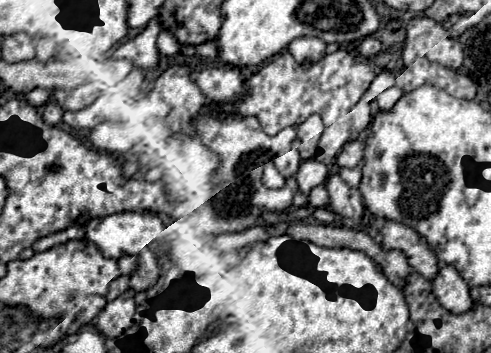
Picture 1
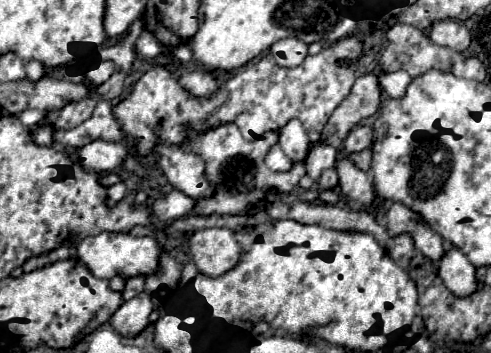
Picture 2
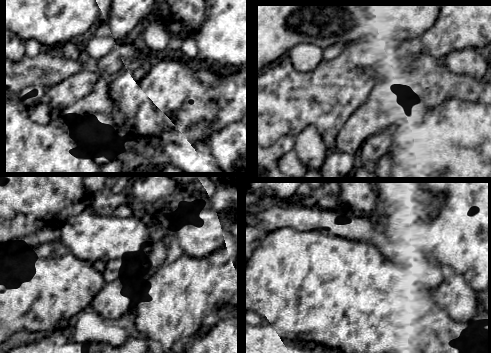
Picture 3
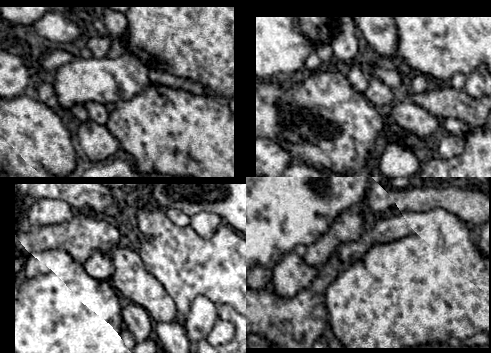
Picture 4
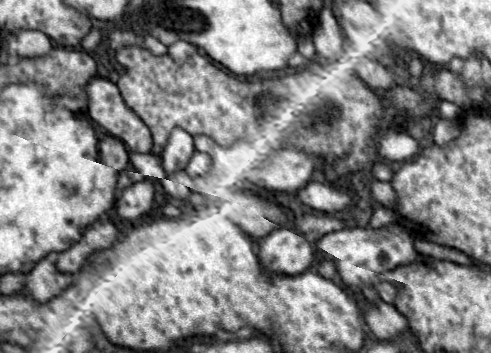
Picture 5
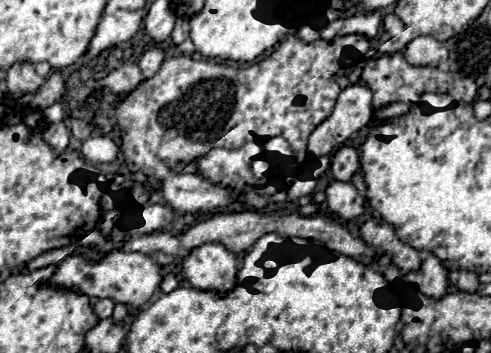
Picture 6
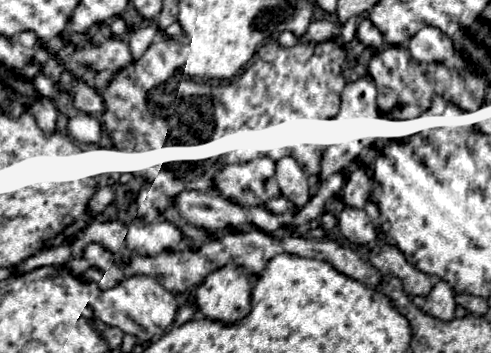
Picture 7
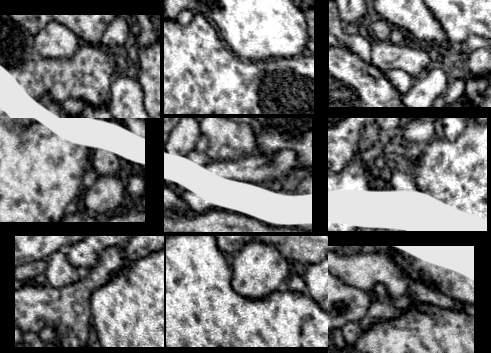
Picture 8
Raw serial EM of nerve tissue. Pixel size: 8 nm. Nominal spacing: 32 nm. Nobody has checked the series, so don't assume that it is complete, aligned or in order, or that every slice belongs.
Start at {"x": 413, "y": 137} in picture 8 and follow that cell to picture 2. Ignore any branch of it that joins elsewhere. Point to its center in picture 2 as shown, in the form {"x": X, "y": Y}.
{"x": 102, "y": 157}

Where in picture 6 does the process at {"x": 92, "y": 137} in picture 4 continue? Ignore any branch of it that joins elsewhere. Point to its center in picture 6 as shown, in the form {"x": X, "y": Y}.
{"x": 106, "y": 339}

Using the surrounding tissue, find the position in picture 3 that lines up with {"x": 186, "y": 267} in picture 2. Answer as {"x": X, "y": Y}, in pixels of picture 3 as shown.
{"x": 170, "y": 247}

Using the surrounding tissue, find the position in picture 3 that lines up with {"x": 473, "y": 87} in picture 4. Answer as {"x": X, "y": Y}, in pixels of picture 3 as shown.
{"x": 17, "y": 56}

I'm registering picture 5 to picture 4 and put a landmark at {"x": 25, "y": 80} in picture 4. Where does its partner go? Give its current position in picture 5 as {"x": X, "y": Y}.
{"x": 310, "y": 256}

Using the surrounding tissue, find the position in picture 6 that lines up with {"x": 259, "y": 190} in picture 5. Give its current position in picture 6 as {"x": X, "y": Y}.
{"x": 212, "y": 211}

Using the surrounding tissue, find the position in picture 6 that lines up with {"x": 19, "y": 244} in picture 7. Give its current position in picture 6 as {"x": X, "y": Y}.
{"x": 27, "y": 245}

